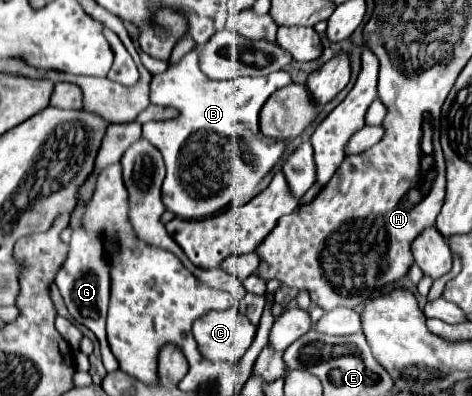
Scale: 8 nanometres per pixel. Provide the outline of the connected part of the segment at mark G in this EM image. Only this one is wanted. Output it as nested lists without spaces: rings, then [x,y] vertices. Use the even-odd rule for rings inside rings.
[[[83,205],[71,217],[71,223],[73,223],[73,237],[71,237],[71,243],[69,243],[71,249],[69,249],[69,255],[67,255],[63,267],[57,273],[55,285],[59,287],[71,317],[97,335],[97,339],[101,343],[101,355],[103,355],[105,369],[107,371],[117,371],[119,363],[113,357],[113,353],[109,349],[109,343],[107,343],[107,337],[105,337],[105,317],[107,317],[107,301],[109,301],[109,267],[107,267],[107,258],[103,242],[95,236],[87,235],[83,231],[83,227],[81,227],[81,211],[83,211]]]

